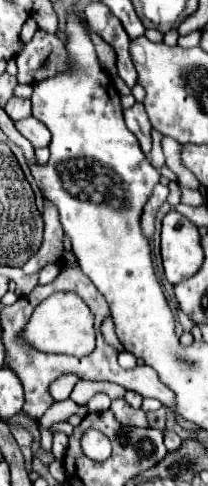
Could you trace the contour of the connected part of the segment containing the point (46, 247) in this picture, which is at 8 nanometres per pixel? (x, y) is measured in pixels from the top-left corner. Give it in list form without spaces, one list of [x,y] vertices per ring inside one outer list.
[[[44,199],[42,217],[44,217],[44,241],[38,253],[22,267],[26,275],[38,273],[44,265],[56,263],[64,257],[64,229],[58,217],[58,209],[54,209],[54,205],[48,199]]]

